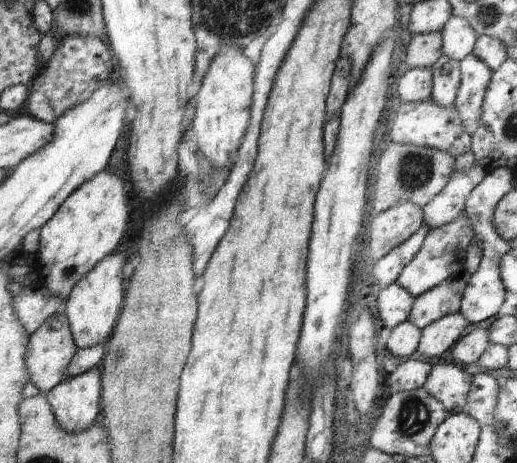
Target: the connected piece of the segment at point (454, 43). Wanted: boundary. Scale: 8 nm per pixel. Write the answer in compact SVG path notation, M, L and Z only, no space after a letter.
M462 17L447 20L440 31L442 37L442 55L461 61L473 53L478 35Z

